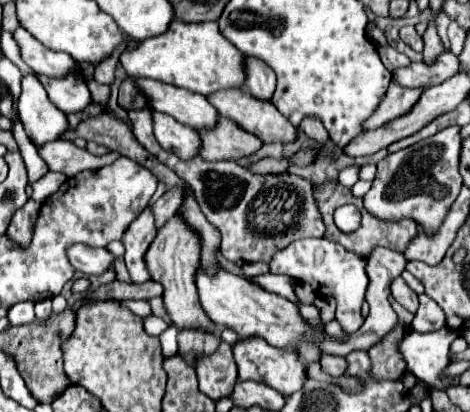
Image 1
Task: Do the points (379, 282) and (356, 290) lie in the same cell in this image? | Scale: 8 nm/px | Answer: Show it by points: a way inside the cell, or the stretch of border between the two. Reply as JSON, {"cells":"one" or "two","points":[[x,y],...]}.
{"cells":"two","points":[[365,300],[366,291],[369,285],[369,277],[366,271],[368,264],[367,258]]}

